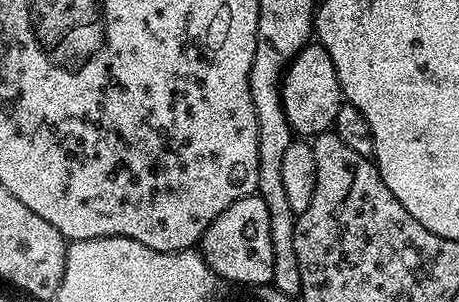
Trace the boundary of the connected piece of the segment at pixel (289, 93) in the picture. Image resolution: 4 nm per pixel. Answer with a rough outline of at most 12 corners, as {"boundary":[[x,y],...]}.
{"boundary":[[318,41],[291,58],[279,88],[299,137],[334,128],[345,102]]}

